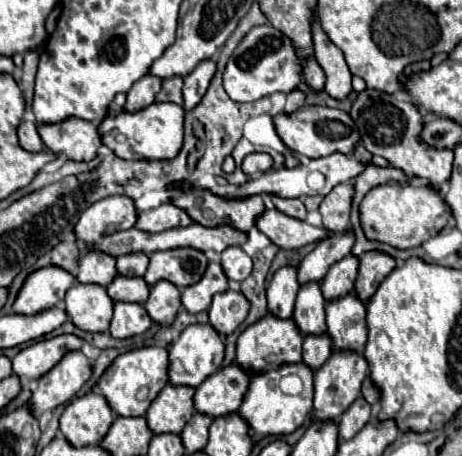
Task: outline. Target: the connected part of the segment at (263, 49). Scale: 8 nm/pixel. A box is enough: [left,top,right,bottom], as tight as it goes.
[223,24,303,102]

